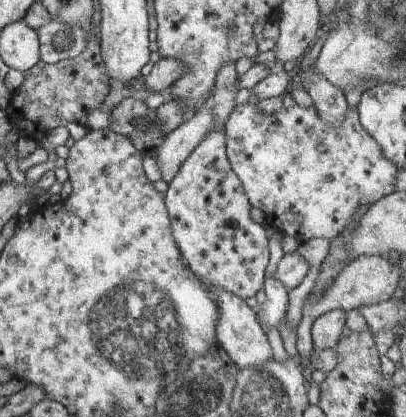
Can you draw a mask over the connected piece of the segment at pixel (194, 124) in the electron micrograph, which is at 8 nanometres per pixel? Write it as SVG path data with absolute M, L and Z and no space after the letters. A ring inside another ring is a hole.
M205 106L185 118L176 130L165 136L160 147L153 152L153 157L159 167L162 180L167 184L177 176L183 162L191 156L192 151L215 128L213 112Z

